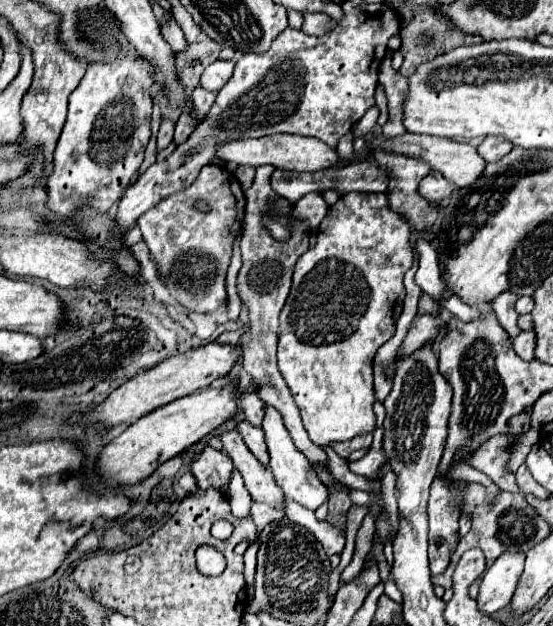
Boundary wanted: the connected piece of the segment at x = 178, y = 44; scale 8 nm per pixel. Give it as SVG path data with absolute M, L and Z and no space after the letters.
M169 16L169 20L161 26L161 34L167 40L167 44L171 46L171 50L173 50L175 56L181 54L181 52L185 52L189 48L189 42L185 40L183 30L181 30L181 26L177 24L177 20L173 16Z

